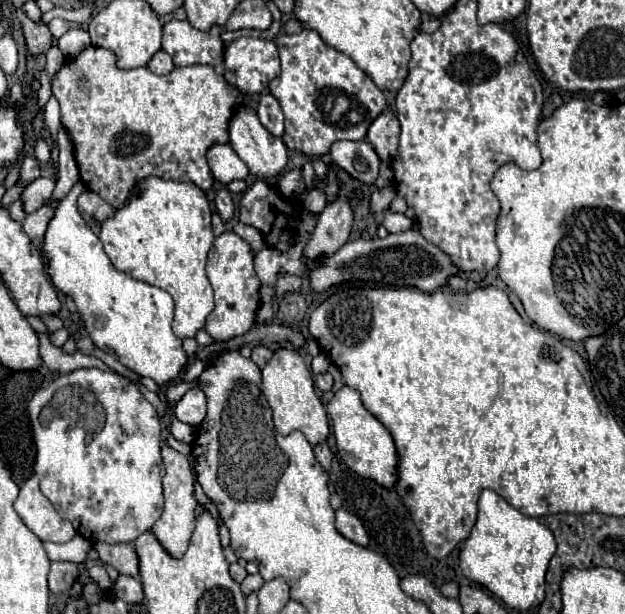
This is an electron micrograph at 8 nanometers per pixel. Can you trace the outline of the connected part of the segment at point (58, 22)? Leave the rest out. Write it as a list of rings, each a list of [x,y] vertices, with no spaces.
[[[52,19],[52,21],[48,23],[48,27],[50,27],[52,35],[54,35],[54,45],[56,45],[56,39],[58,39],[64,31],[68,31],[68,29],[72,29],[72,27],[78,27],[78,23],[70,23],[70,21],[64,21],[64,19]]]

